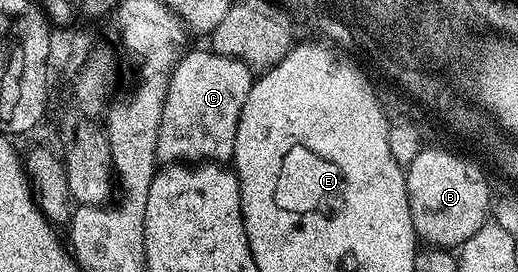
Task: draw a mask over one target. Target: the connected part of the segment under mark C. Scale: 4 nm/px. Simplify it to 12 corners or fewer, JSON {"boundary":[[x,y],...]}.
{"boundary":[[207,47],[176,60],[163,163],[230,162],[250,66]]}

